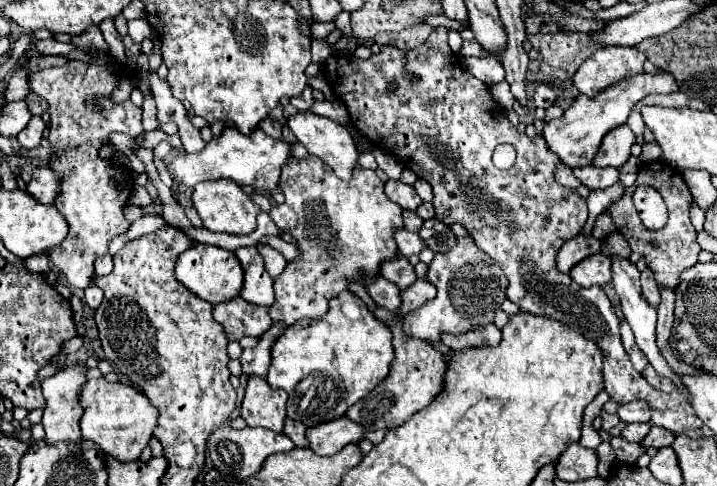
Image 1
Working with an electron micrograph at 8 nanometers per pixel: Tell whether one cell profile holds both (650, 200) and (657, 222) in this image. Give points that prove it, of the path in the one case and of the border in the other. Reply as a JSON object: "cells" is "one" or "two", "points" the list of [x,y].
{"cells":"one","points":[[652,211]]}

